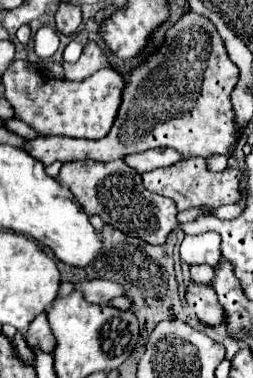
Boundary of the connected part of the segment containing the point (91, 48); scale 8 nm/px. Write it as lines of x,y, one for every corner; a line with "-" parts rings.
87,41
79,61
63,63
63,69
65,69
65,79
83,81
85,77
91,77
99,69
111,69
111,63
105,55
105,49
97,41

